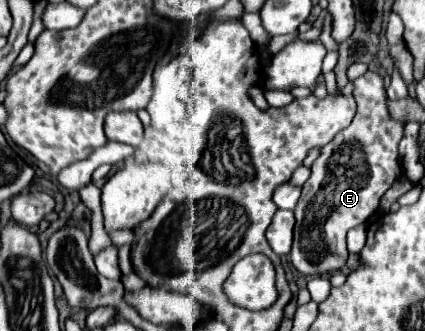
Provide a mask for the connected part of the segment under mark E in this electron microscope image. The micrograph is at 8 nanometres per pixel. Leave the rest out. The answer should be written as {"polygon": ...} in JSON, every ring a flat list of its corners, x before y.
{"polygon":[[368,70,352,84,352,96,358,104,356,116,350,126,320,148,320,156,314,160,310,168,312,174,294,208,296,226,290,258,300,274,328,274,340,270,348,260,346,232,364,224,374,214,384,192,402,174,398,142,404,136,404,126,388,114,384,78]]}

